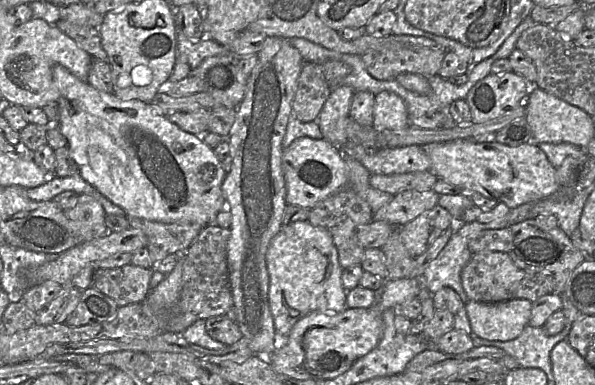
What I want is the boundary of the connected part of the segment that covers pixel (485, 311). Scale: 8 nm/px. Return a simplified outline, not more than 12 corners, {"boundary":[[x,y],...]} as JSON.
{"boundary":[[468,301],[472,332],[492,341],[518,337],[532,303]]}

